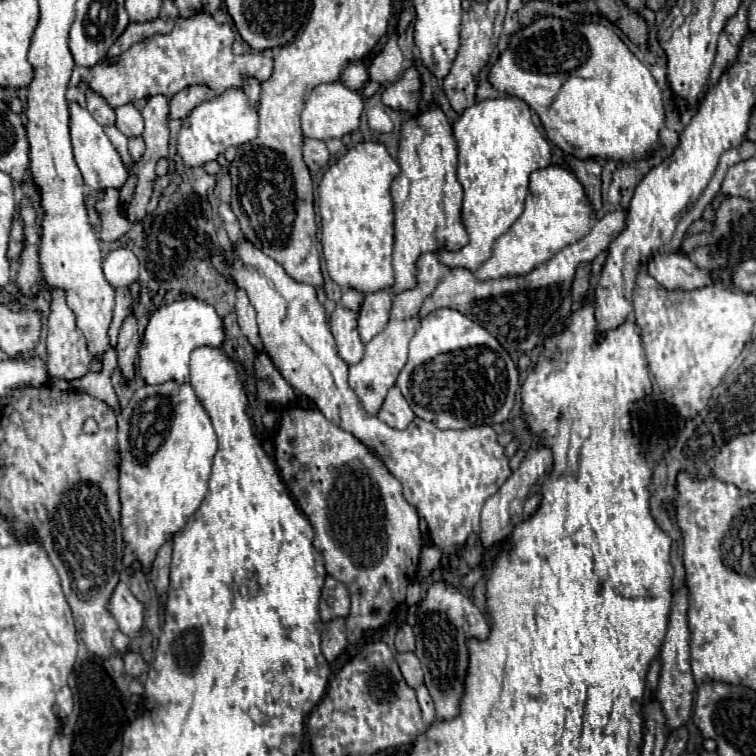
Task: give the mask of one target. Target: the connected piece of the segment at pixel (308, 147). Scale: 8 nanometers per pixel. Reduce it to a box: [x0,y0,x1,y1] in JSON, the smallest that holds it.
[303,139,329,173]

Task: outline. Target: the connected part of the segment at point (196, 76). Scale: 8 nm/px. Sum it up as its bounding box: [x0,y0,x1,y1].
[69,11,273,107]

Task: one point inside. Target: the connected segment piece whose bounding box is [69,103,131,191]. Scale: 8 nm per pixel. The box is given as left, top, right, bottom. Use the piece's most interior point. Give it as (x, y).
(102, 167)

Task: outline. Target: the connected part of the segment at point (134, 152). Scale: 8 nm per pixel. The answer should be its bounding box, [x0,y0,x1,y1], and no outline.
[129,137,145,161]

